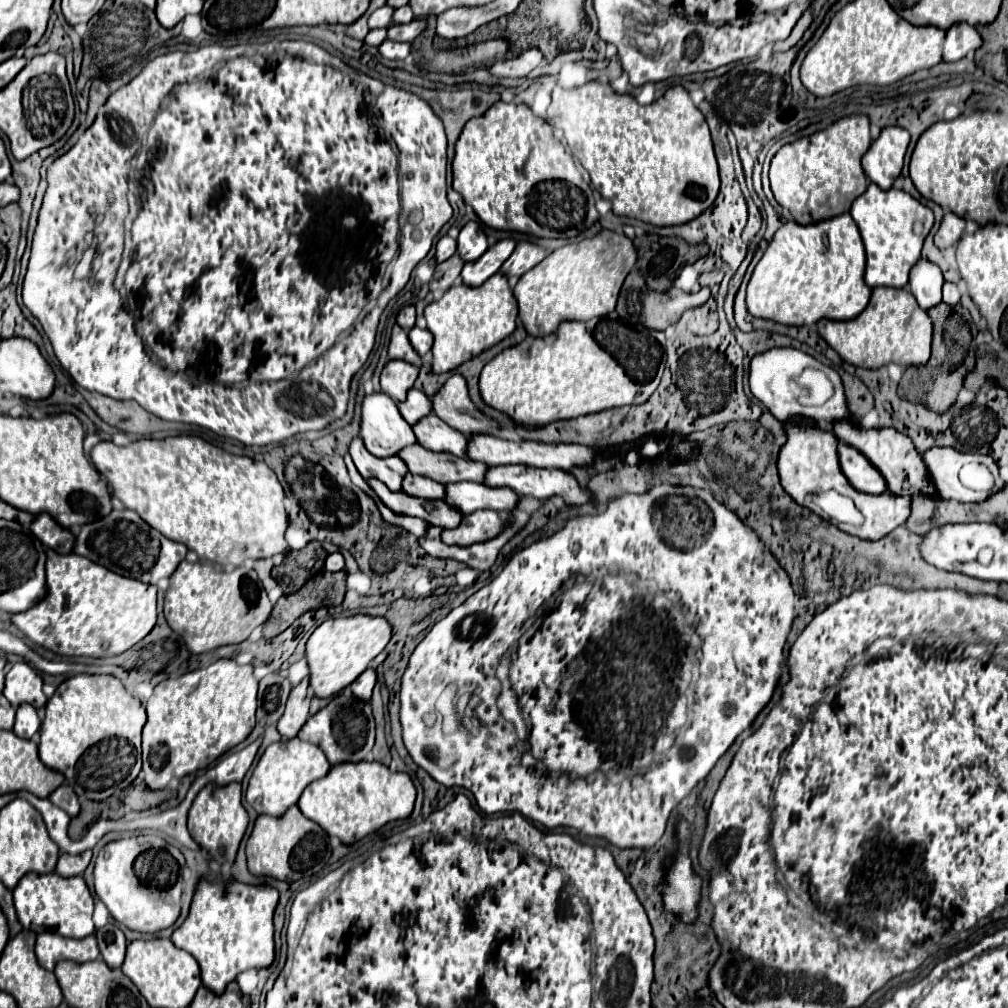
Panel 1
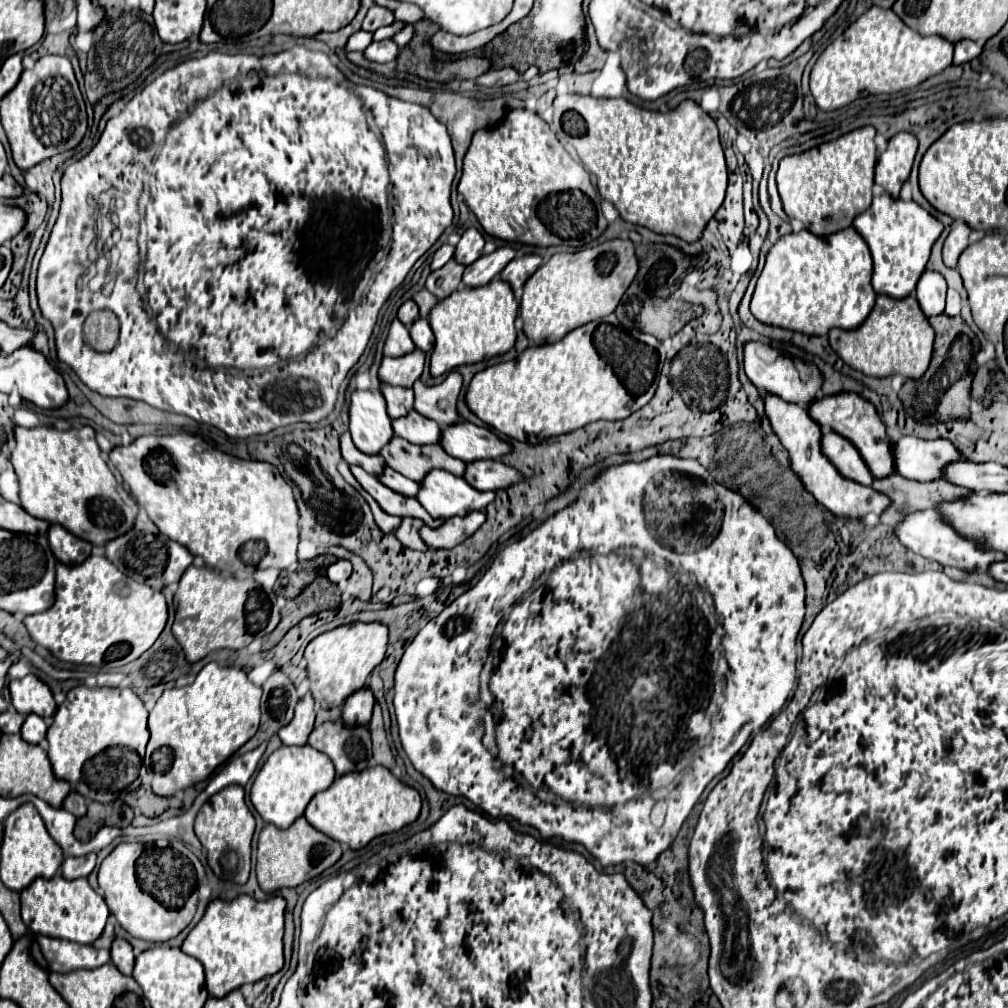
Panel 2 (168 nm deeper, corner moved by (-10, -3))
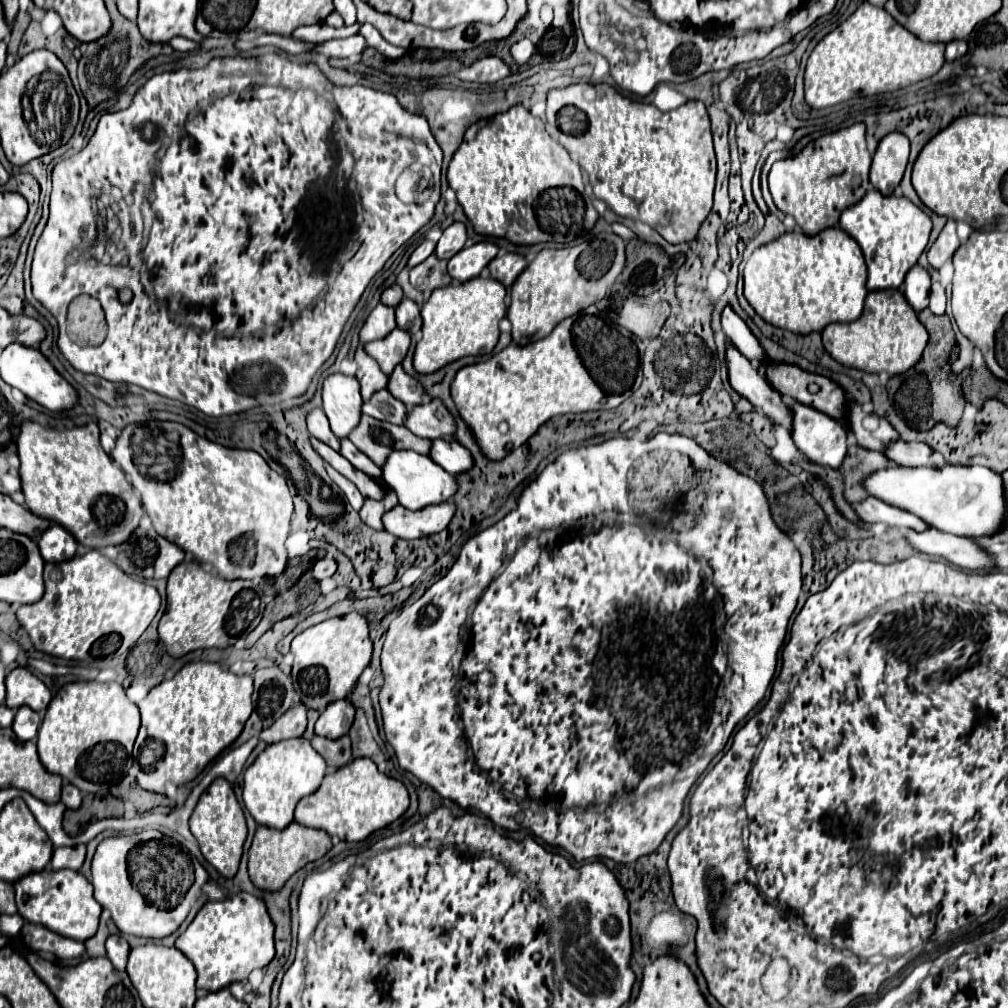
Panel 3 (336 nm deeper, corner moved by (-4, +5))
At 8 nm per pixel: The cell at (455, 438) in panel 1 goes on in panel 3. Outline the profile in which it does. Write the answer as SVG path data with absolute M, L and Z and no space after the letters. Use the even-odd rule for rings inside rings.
M378 390L378 394L372 394L372 398L362 404L362 414L368 414L376 420L402 424L406 418L406 406L398 402L388 390Z

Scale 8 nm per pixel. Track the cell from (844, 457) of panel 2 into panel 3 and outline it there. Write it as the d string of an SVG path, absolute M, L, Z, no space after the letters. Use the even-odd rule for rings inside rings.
M794 402L790 410L794 418L790 434L796 448L814 464L838 468L846 456L846 428L836 418L800 402Z

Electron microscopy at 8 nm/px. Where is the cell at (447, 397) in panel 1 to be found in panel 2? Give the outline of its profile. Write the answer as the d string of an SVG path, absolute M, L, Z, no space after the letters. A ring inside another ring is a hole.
M450 372L448 378L438 386L424 386L418 380L414 384L414 394L416 394L414 410L438 422L442 428L452 426L452 422L460 422L460 414L456 408L460 388L462 388L460 372ZM450 396L452 396L452 404L450 404Z

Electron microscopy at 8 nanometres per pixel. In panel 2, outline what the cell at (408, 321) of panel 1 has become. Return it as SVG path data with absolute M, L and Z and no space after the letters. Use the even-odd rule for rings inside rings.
M414 300L404 302L404 304L400 306L400 310L398 310L398 320L400 320L406 328L410 328L410 326L412 326L412 320L416 320L416 318L418 318L418 306L416 306L416 302L414 302Z

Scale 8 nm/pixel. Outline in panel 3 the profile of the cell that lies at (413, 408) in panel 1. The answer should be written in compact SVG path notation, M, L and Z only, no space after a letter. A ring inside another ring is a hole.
M362 346L356 348L356 352L354 352L354 362L358 364L356 378L358 378L358 382L360 382L362 400L370 400L370 396L372 396L376 390L386 388L388 376L382 374L380 366L364 352Z

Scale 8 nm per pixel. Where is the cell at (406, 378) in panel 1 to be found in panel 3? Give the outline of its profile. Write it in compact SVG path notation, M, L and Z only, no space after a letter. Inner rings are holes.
M400 328L386 334L386 338L364 344L364 350L380 364L380 370L384 374L390 374L394 366L402 362L408 348L410 348L410 334L406 334L406 330Z

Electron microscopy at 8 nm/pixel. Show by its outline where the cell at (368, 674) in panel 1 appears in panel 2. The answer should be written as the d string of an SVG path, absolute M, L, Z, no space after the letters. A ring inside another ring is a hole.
M362 688L358 692L354 692L348 702L346 708L342 712L342 720L348 726L356 726L356 724L368 724L372 718L372 708L374 708L374 694L370 688Z

